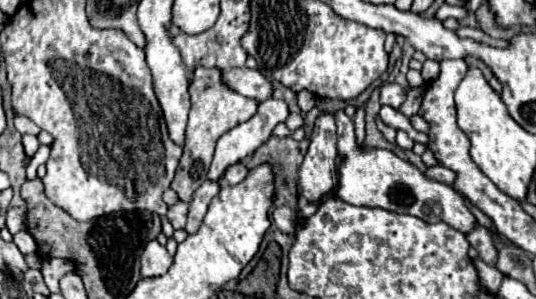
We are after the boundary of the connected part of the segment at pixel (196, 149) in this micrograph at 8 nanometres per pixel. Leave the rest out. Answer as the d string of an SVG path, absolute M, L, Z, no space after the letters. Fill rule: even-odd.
M199 67L193 75L193 81L189 85L191 93L191 111L189 111L189 125L187 125L187 135L185 135L185 147L183 147L183 157L179 161L179 169L175 173L175 179L171 183L171 189L177 191L181 201L191 201L193 191L207 179L209 163L213 159L215 143L217 139L227 133L229 129L237 127L243 121L249 121L257 113L257 101L239 95L237 91L229 89L223 83L221 69L205 69ZM191 145L191 147L189 147Z

